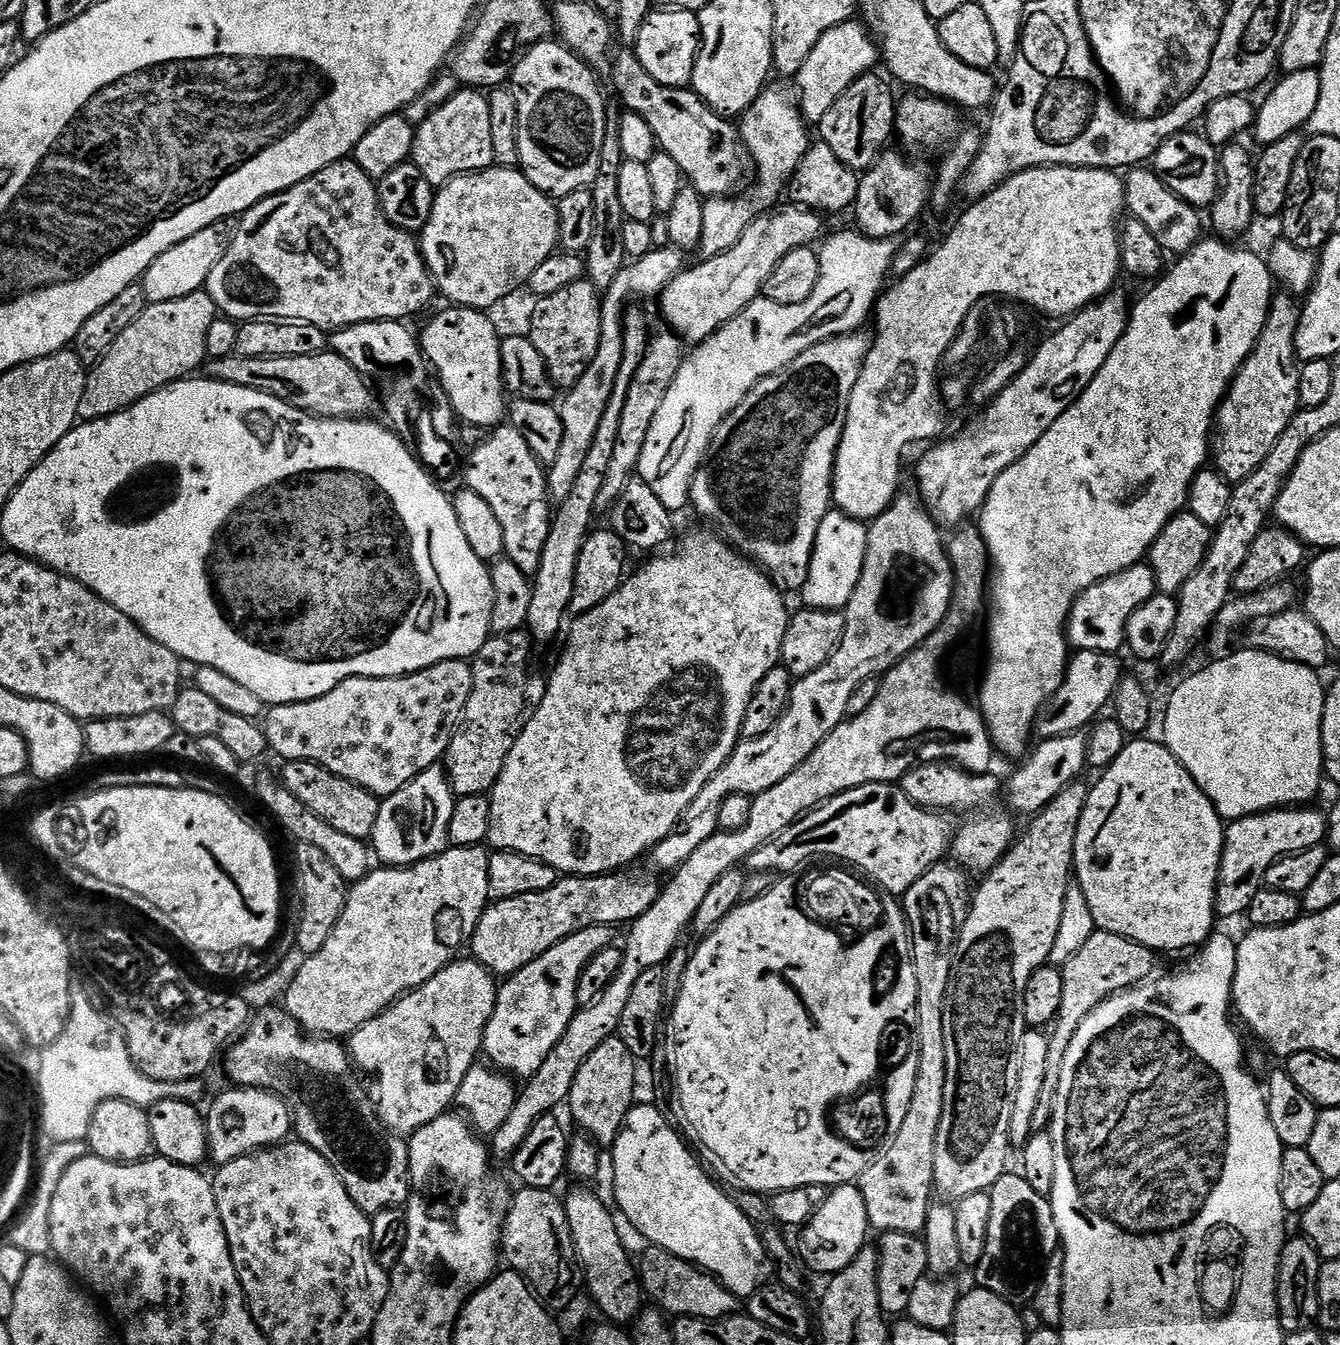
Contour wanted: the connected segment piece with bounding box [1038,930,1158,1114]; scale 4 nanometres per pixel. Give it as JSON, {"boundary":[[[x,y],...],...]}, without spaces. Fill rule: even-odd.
{"boundary":[[[1098,930],[1086,941],[1086,946],[1082,946],[1082,950],[1078,950],[1078,954],[1074,954],[1074,958],[1070,958],[1070,962],[1063,965],[1062,1006],[1050,1032],[1048,1041],[1050,1054],[1048,1055],[1042,1094],[1038,1098],[1038,1113],[1051,1114],[1054,1110],[1058,1094],[1058,1078],[1062,1070],[1064,1055],[1066,1050],[1070,1050],[1070,1042],[1080,1023],[1103,1000],[1108,1000],[1111,996],[1117,996],[1120,992],[1126,992],[1129,988],[1135,988],[1145,983],[1153,975],[1151,972],[1156,968],[1156,960],[1158,960],[1157,953],[1152,949],[1133,940],[1122,938],[1118,934]]]}

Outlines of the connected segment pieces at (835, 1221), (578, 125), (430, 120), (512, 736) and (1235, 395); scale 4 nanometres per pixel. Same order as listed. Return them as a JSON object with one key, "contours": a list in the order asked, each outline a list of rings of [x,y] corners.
{"contours":[[[[855,1183],[835,1185],[825,1195],[822,1206],[818,1206],[816,1213],[808,1219],[799,1233],[799,1259],[805,1265],[808,1263],[816,1272],[835,1274],[850,1266],[863,1251],[869,1243],[868,1232],[870,1233],[868,1211],[859,1187]]],[[[552,38],[527,49],[512,70],[510,91],[518,106],[518,167],[536,189],[553,198],[588,188],[598,174],[606,109],[592,72],[576,53]]],[[[461,87],[454,98],[450,98],[444,106],[438,106],[425,118],[421,124],[415,125],[416,137],[412,143],[411,163],[422,170],[426,182],[433,186],[447,184],[455,176],[467,176],[469,172],[482,172],[485,168],[493,167],[496,164],[494,158],[494,141],[490,135],[490,106],[487,95],[475,88]]],[[[527,631],[501,632],[489,635],[488,641],[481,646],[471,661],[472,693],[466,702],[463,717],[446,753],[448,785],[452,787],[453,796],[459,798],[491,793],[496,779],[502,774],[502,766],[530,715],[528,695],[536,688],[535,682],[532,681],[532,648],[534,649],[534,641]]],[[[1273,295],[1266,326],[1254,350],[1237,370],[1236,377],[1224,395],[1224,401],[1216,409],[1214,435],[1210,440],[1210,460],[1215,471],[1229,482],[1250,478],[1250,474],[1254,474],[1254,470],[1266,462],[1266,454],[1274,450],[1274,442],[1282,438],[1286,426],[1290,426],[1297,412],[1301,411],[1298,398],[1300,364],[1294,346],[1301,305],[1295,295],[1283,295]]]]}

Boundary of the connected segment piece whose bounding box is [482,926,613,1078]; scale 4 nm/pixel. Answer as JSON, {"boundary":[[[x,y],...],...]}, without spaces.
{"boundary":[[[594,926],[567,936],[499,985],[494,1014],[490,1014],[482,1045],[491,1067],[513,1078],[527,1078],[536,1073],[578,1011],[576,991],[582,970],[613,943],[612,932],[611,927]]]}

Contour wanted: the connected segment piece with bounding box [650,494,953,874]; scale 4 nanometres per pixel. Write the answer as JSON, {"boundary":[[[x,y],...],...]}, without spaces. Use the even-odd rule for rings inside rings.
{"boundary":[[[897,495],[885,512],[877,520],[871,521],[868,529],[868,553],[866,563],[862,570],[862,578],[858,578],[858,590],[854,590],[854,598],[850,598],[848,607],[843,609],[846,630],[842,634],[842,642],[838,650],[814,674],[799,677],[793,683],[792,696],[788,699],[788,707],[780,715],[780,720],[766,734],[762,734],[753,740],[741,739],[736,745],[736,749],[730,754],[730,758],[702,786],[698,798],[690,802],[690,806],[685,810],[683,818],[676,823],[675,830],[662,842],[658,842],[652,847],[650,859],[656,868],[661,868],[667,874],[675,873],[681,864],[706,842],[715,836],[718,831],[718,814],[722,808],[722,802],[731,796],[746,796],[755,798],[770,790],[782,778],[786,778],[810,754],[819,746],[826,737],[846,719],[846,702],[850,702],[850,694],[862,686],[862,682],[873,678],[883,677],[885,672],[889,672],[894,665],[909,656],[915,648],[932,632],[943,624],[948,616],[948,607],[952,605],[953,585],[950,583],[950,576],[947,571],[936,572],[933,576],[928,576],[920,584],[920,576],[912,572],[912,564],[936,564],[942,560],[942,540],[940,544],[940,532],[935,520],[928,515],[927,509],[921,504],[915,495]]]}

